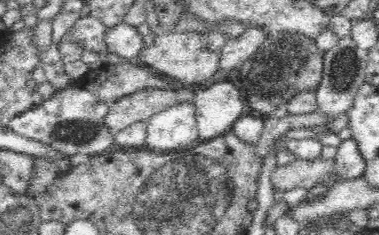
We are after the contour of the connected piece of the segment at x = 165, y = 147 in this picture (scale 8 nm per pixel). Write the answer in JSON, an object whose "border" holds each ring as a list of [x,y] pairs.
{"border":[[[193,103],[170,106],[151,115],[146,122],[146,147],[154,153],[188,147],[198,140]]]}

